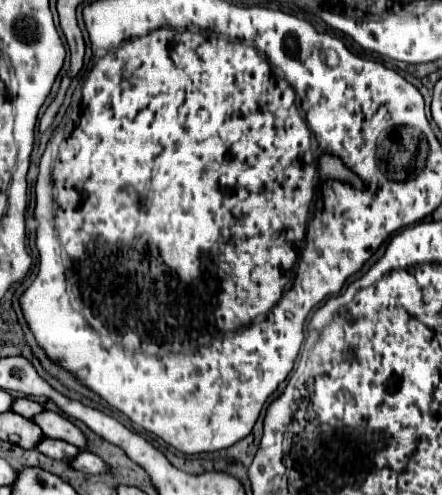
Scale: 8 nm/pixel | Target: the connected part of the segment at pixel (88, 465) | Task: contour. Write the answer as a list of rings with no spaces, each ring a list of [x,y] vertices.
[[[81,451],[75,457],[75,461],[71,461],[71,467],[75,467],[77,471],[83,471],[83,473],[93,473],[93,475],[109,471],[109,465],[99,455],[95,455],[91,451]]]

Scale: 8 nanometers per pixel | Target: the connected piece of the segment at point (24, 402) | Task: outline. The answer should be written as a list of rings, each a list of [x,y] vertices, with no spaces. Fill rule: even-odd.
[[[17,399],[13,411],[23,415],[23,417],[27,417],[27,419],[33,419],[41,411],[45,411],[45,407],[41,403],[37,403],[37,401],[31,401],[31,399]]]

